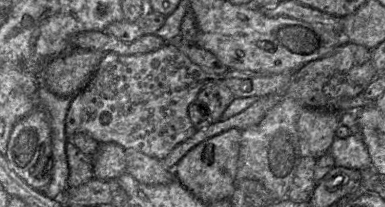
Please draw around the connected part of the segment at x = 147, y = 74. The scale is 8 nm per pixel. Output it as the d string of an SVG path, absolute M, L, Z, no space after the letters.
M171 42L164 43L154 51L136 55L108 52L103 55L87 85L73 96L65 118L65 135L69 138L75 133L86 133L99 144L116 143L124 149L134 149L164 160L178 144L196 132L188 116L188 106L196 100L204 86L210 83L223 84L234 97L262 97L284 92L294 72L263 74L227 70L225 73L213 73L194 64Z

